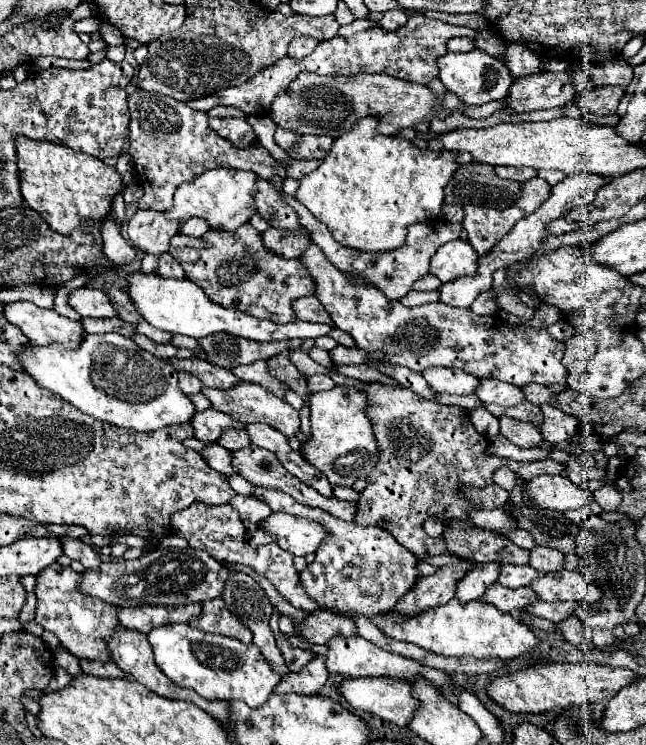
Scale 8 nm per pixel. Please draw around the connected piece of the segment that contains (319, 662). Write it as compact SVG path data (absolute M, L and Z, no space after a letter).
M315 655L307 665L297 673L287 673L283 681L277 685L275 693L297 693L297 695L315 695L329 673L325 669L325 655Z

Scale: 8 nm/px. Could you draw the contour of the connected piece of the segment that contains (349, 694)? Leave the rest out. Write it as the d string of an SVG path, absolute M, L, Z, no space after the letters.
M347 677L339 683L337 693L353 707L359 711L367 711L371 715L377 715L379 719L387 721L387 723L395 723L399 727L405 727L415 709L417 709L417 701L411 695L411 685L401 681L401 679L391 679L391 677Z

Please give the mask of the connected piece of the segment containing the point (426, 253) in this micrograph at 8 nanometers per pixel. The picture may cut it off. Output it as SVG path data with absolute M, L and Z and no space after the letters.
M283 193L283 199L285 199L285 203L289 203L289 205L297 211L301 225L309 231L311 239L323 249L323 253L327 255L327 259L329 259L339 271L343 271L343 273L345 273L345 271L353 271L353 273L361 275L363 279L369 279L369 285L377 287L379 291L385 293L387 299L393 299L393 301L397 301L397 299L401 299L403 295L407 295L407 293L411 291L411 285L413 285L417 279L421 279L423 275L429 273L429 259L431 259L431 255L433 255L441 245L445 245L445 243L449 243L449 241L453 241L453 239L459 239L459 233L461 233L461 229L463 229L461 223L449 223L449 221L445 221L443 217L439 217L439 219L433 219L433 221L429 221L429 223L421 223L421 225L409 227L407 243L405 243L403 247L399 247L397 251L365 253L365 251L353 251L353 249L349 249L349 247L339 245L339 243L331 237L331 233L327 231L327 227L323 227L323 223L319 223L313 215L309 215L309 211L307 211L295 197Z

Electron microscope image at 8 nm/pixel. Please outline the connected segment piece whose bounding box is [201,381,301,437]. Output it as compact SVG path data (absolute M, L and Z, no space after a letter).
M241 381L233 389L209 389L209 387L203 385L201 393L211 401L213 409L217 409L221 413L227 413L229 417L233 417L233 421L239 421L239 423L267 423L273 429L281 431L285 437L295 435L297 429L299 429L299 423L301 423L299 413L289 403L275 397L271 391L267 391L261 385L247 383L247 381Z

